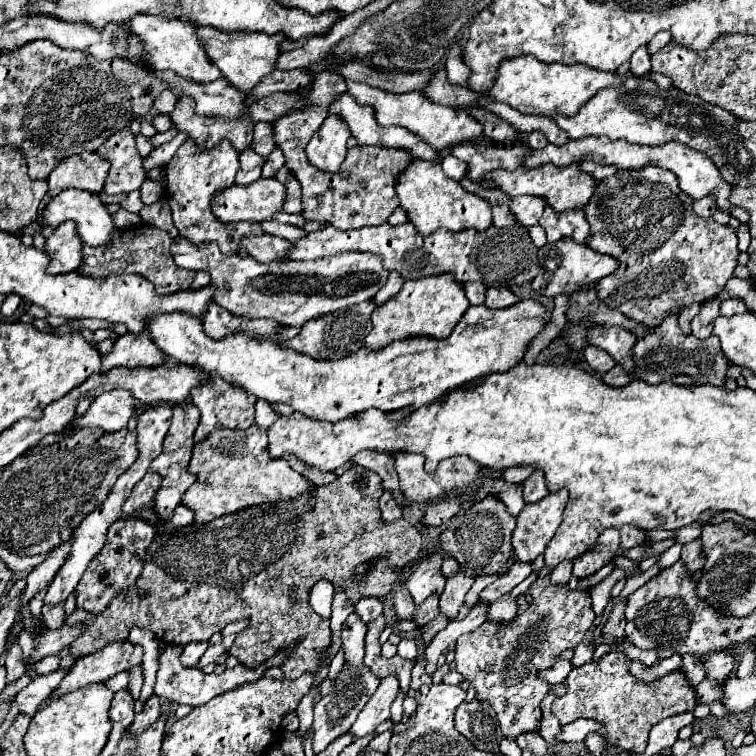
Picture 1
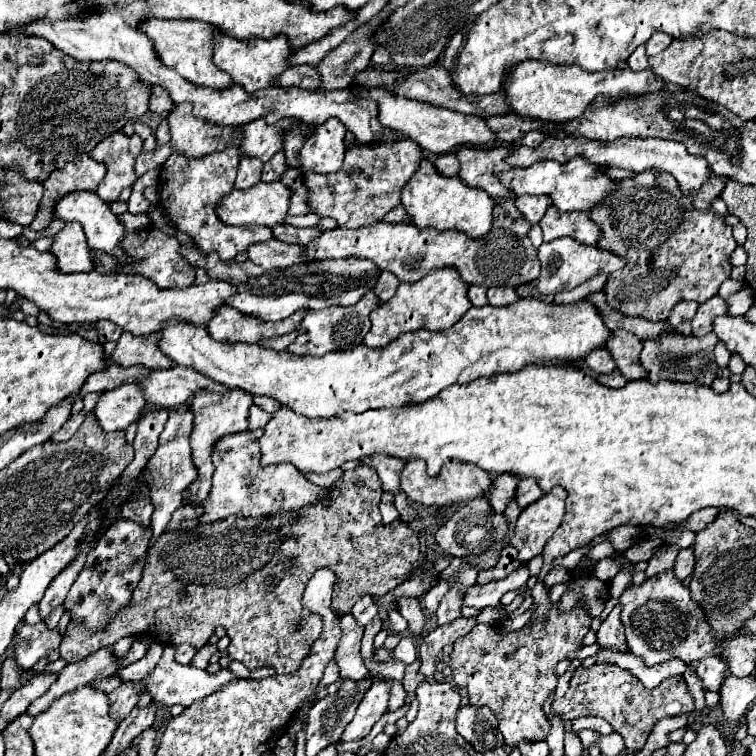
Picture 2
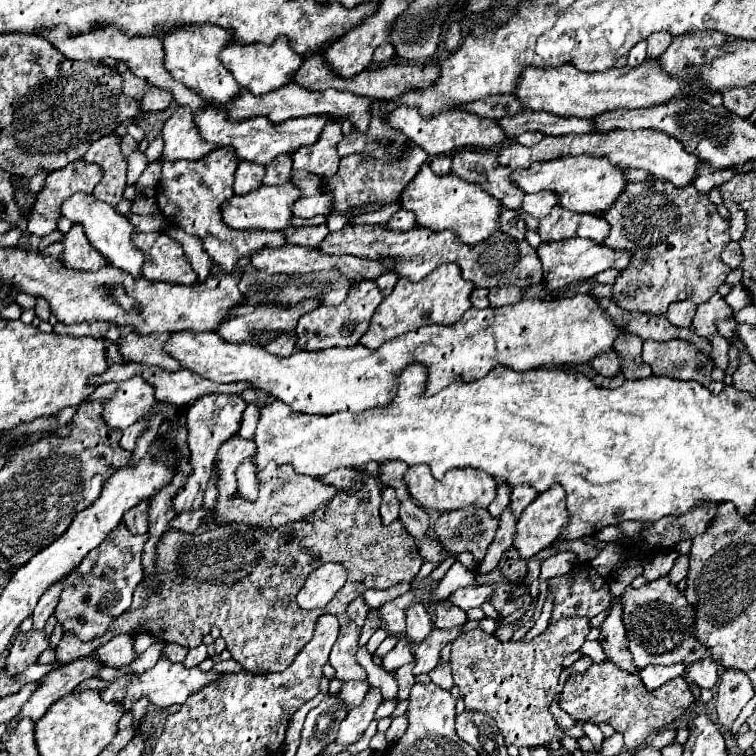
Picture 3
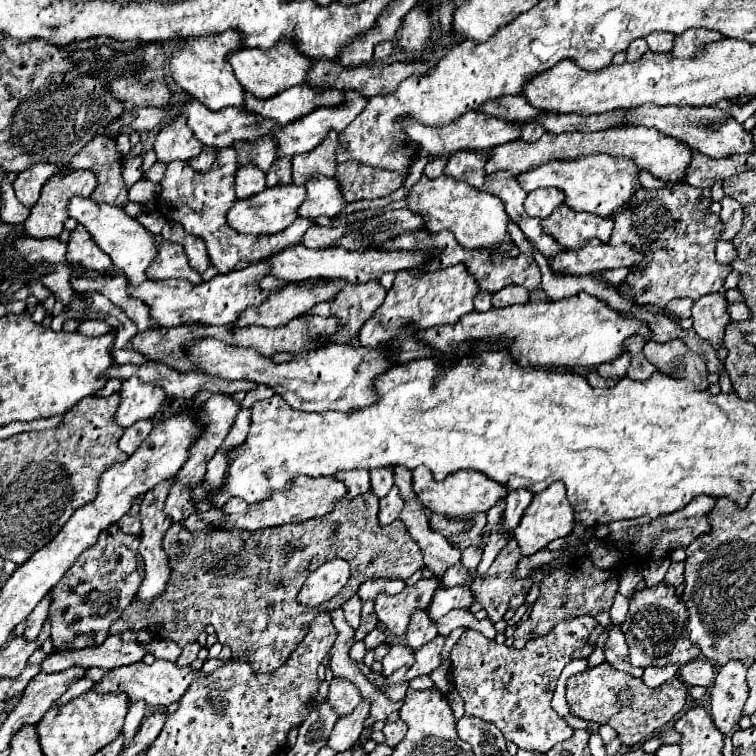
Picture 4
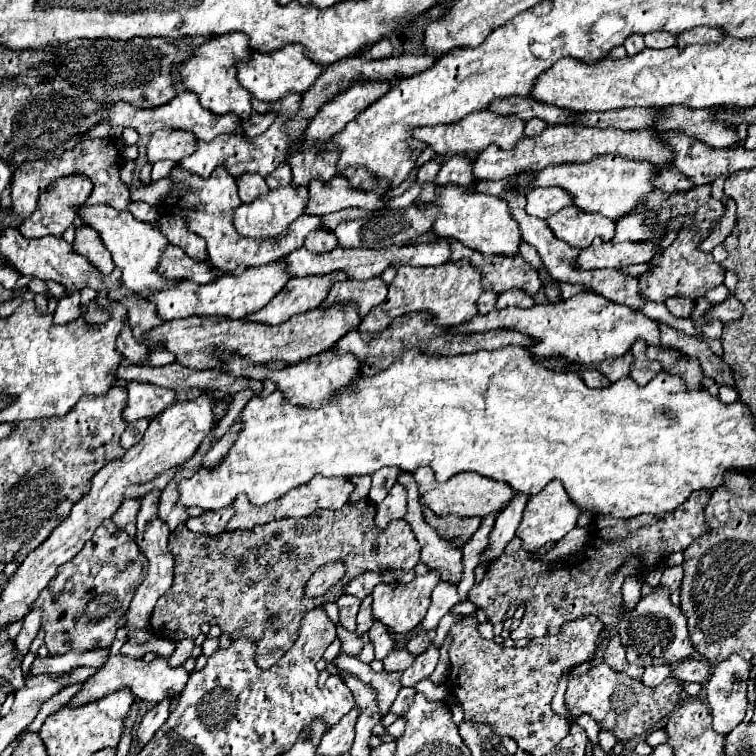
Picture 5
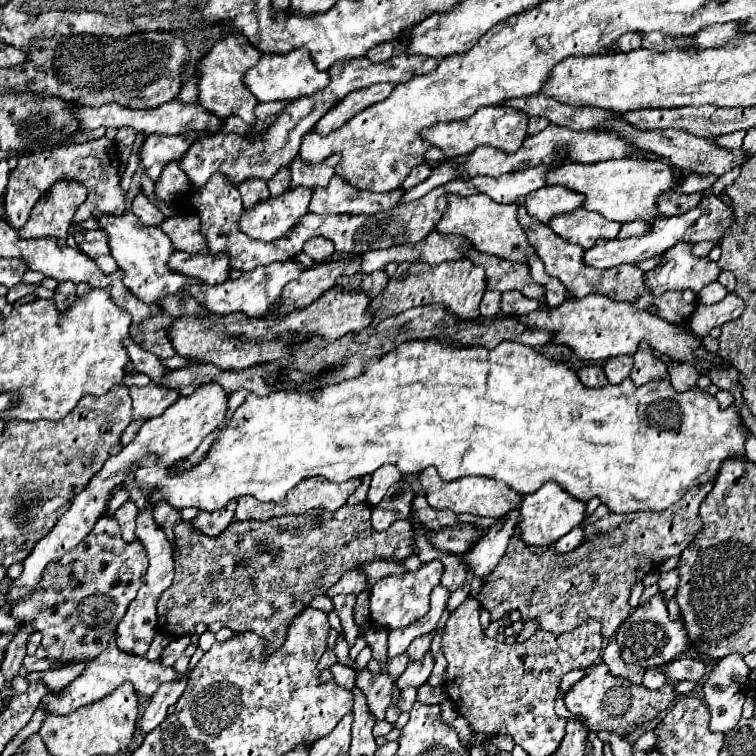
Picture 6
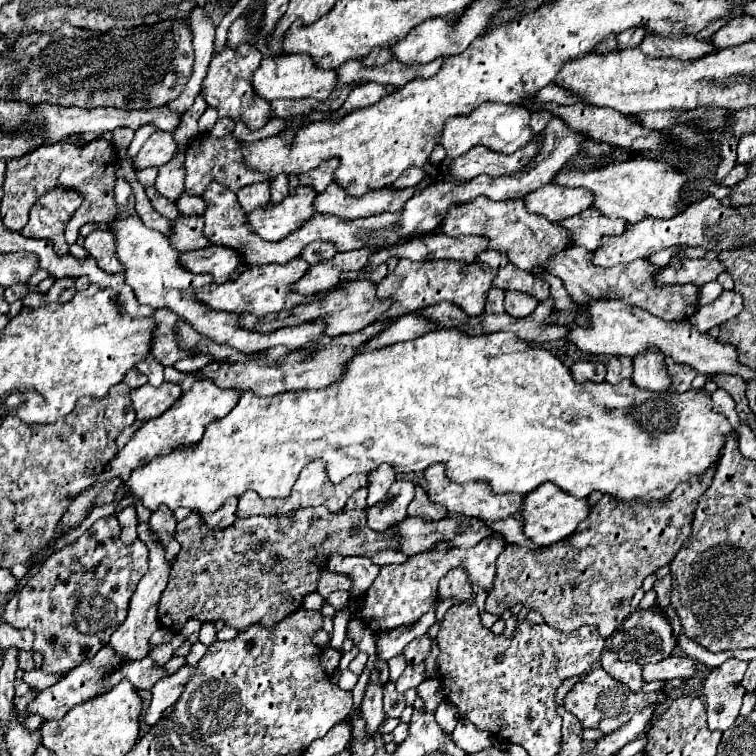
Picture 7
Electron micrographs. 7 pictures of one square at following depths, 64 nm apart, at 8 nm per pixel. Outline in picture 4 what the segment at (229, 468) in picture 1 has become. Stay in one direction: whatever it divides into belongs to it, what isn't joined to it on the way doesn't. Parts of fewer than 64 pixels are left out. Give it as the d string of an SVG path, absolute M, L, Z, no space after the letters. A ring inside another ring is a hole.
M300 476L300 480L296 480L296 484L292 484L288 490L274 492L264 502L248 504L248 502L244 502L240 498L228 500L228 504L224 506L226 520L220 526L224 530L260 530L260 528L266 528L266 526L280 526L280 524L288 524L288 522L310 520L310 518L324 516L324 514L332 512L336 502L342 500L346 496L346 492L348 492L346 484L342 480L338 480L338 478L334 478L334 476L328 476L328 478Z

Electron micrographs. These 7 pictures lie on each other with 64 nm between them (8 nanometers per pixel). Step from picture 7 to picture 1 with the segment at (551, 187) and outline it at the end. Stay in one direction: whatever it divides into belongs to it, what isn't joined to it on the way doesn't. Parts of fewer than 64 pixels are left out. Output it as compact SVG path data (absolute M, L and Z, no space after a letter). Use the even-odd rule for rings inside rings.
M518 196L510 204L510 210L516 214L516 220L520 220L524 226L538 224L544 208L546 200L540 200L540 196Z

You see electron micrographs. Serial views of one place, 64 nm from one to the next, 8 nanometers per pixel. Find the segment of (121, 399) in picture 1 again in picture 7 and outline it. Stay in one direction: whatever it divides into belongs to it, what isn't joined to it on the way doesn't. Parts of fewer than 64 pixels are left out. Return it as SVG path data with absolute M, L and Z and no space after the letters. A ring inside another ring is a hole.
M162 382L162 386L158 388L144 384L132 390L132 404L136 410L136 418L142 422L152 420L162 412L166 412L180 396L182 396L182 388L178 384Z

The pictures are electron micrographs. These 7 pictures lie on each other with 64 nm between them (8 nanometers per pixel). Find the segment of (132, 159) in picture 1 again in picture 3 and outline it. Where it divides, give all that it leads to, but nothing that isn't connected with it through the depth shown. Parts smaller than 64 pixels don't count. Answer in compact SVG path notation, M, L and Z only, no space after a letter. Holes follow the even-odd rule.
M110 134L92 142L92 148L82 156L86 164L98 164L104 172L96 186L96 200L116 206L124 196L126 188L126 158L120 154L120 138Z

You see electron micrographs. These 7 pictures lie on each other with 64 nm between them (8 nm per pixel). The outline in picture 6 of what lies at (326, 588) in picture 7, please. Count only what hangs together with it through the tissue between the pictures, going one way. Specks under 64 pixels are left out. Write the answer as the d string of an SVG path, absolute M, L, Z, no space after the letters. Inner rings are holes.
M356 570L346 572L334 586L330 586L326 590L328 596L336 596L336 594L358 594L364 590L364 574L358 574Z

